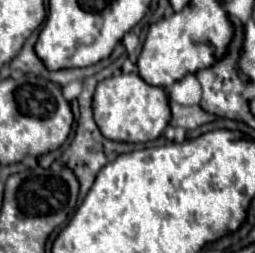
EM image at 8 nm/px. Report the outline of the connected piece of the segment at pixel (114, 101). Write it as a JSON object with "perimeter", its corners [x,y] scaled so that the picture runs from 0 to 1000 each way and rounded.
{"perimeter":[[[478,292],[400,316],[369,364],[369,482],[392,522],[447,561],[588,561],[612,553],[667,482],[667,419],[635,348],[573,332],[541,292]]]}

